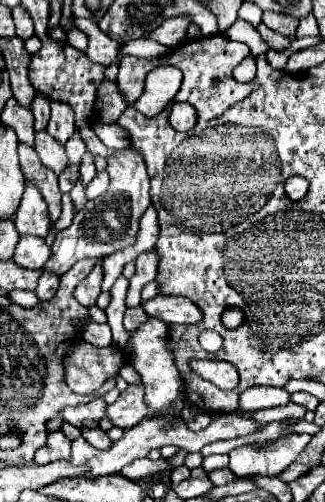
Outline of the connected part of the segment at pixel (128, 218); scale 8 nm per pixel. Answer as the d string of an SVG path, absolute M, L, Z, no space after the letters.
M135 147L117 151L107 157L107 173L111 175L111 185L105 195L89 201L81 213L73 217L69 229L59 231L51 247L51 257L43 265L43 271L51 271L61 277L73 263L87 257L107 257L113 251L119 251L135 243L139 231L139 219L149 207L149 175L145 169L143 155Z

